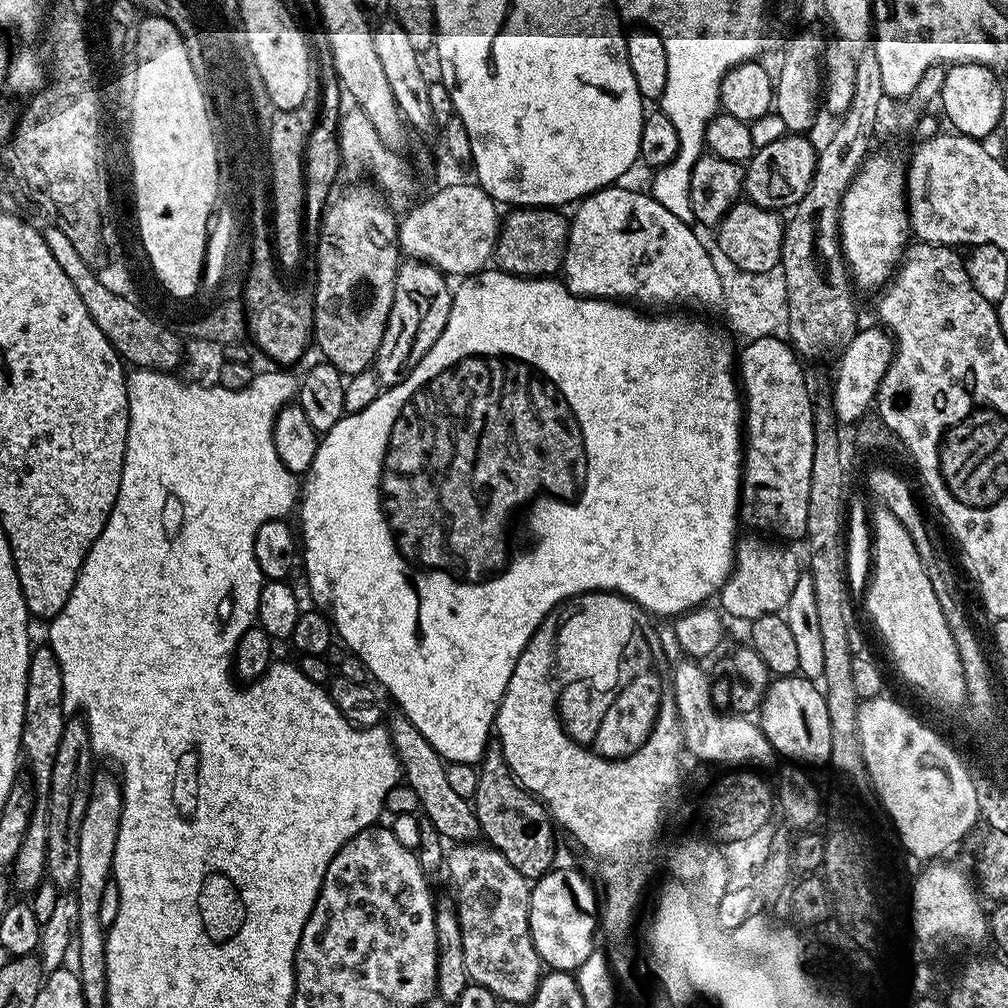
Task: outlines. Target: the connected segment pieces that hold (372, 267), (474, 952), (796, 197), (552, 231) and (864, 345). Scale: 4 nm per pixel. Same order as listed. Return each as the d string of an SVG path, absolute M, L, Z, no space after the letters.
M356 184L353 188L348 188L340 197L333 199L327 205L323 214L318 241L320 245L316 248L316 296L314 292L314 344L320 347L320 352L327 363L332 364L339 372L344 373L345 377L352 377L359 372L367 372L373 367L378 346L382 342L382 334L386 330L386 322L390 318L390 306L394 302L394 286L398 269L402 263L402 253L398 247L398 216L395 216L390 209L384 208L385 197L381 195L375 187L366 184Z
M482 842L471 843L453 843L446 852L446 873L452 879L452 884L456 887L454 891L454 899L456 903L457 918L460 920L461 936L462 936L462 954L465 956L465 970L468 973L468 979L471 983L481 984L486 986L486 990L494 993L497 1000L506 1002L514 1002L518 1006L524 1006L531 1001L535 996L538 986L540 985L540 978L542 975L542 961L538 950L534 950L534 942L530 934L530 922L528 921L528 894L530 891L530 880L518 872L502 856L502 854L494 847L487 846Z
M783 134L777 140L772 140L769 144L764 144L755 149L752 153L752 159L747 161L744 168L744 191L743 195L751 203L770 208L773 210L788 210L801 200L810 190L810 182L816 173L816 158L818 155L817 145L812 145L808 141L809 137L804 134Z
M520 206L509 216L503 217L500 225L500 233L496 235L496 250L494 253L494 264L501 272L511 272L513 276L525 278L552 278L563 269L564 251L568 245L568 225L570 223L563 211L552 206Z
M880 326L859 329L841 351L841 358L836 372L836 382L832 390L832 407L836 419L841 424L853 425L875 401L881 380L889 368L889 362L895 355L893 337Z

